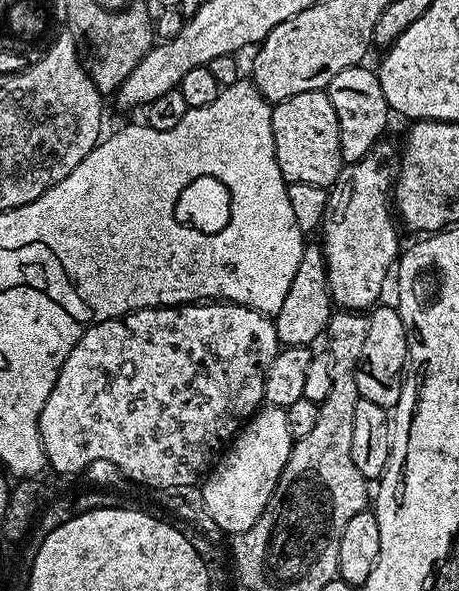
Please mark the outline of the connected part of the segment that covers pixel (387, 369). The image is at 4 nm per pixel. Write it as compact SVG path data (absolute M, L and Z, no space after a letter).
M378 304L368 311L367 337L357 371L357 383L361 397L386 408L396 407L407 373L409 349L407 332L396 305Z

